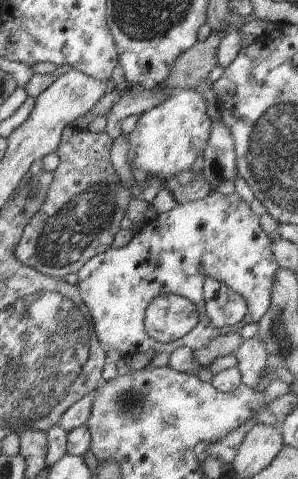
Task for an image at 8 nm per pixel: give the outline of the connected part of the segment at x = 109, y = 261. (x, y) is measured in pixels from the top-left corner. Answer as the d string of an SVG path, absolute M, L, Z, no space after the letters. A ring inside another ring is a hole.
M213 190L203 200L178 204L172 211L159 214L157 219L144 222L143 228L134 231L133 239L125 247L121 247L121 249L111 247L104 253L95 255L79 269L77 273L79 281L76 285L81 293L81 299L89 307L101 348L105 349L106 353L109 350L119 351L126 360L142 353L151 361L157 353L171 354L179 347L189 347L192 351L207 347L215 337L221 336L223 329L215 328L206 315L203 289L207 277L213 277L213 279L229 285L233 291L246 298L247 313L245 313L244 319L239 321L237 327L227 327L228 334L239 334L245 325L257 324L271 307L273 277L278 269L271 245L271 239L261 229L260 217L251 210L250 205L238 193L222 196ZM161 293L174 294L189 299L198 310L199 323L197 326L185 337L169 344L155 342L147 335L144 327L145 309Z

